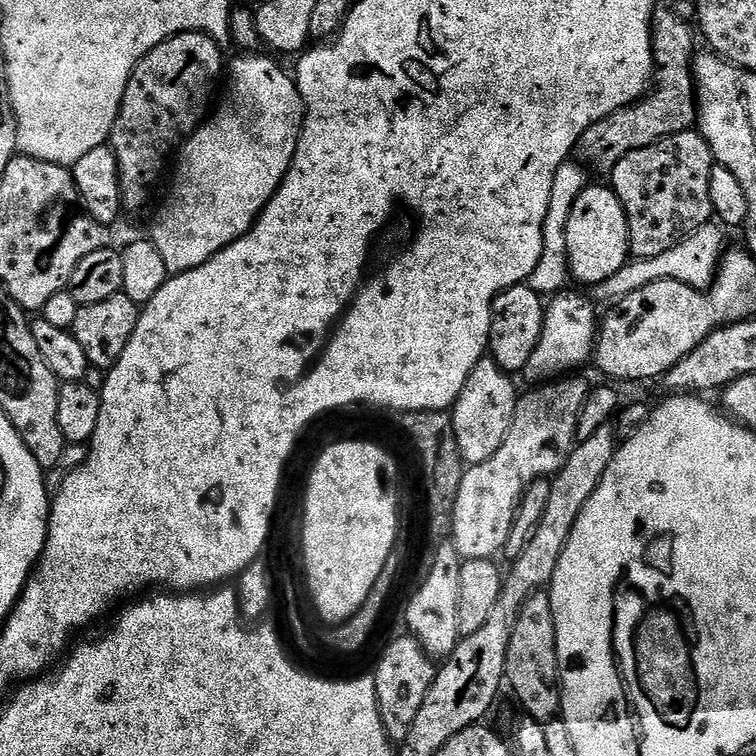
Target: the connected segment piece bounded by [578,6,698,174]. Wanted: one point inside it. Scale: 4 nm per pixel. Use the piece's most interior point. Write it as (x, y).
(671, 108)

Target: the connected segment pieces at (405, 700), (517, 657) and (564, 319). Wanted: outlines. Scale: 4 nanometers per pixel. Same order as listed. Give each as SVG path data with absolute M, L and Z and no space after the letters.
M403 635L389 642L374 671L378 710L388 739L392 742L404 740L406 734L410 734L410 726L414 726L414 718L418 718L418 710L422 710L422 702L426 702L426 694L438 671L433 657L428 655L415 636Z
M541 590L524 603L514 622L514 634L510 638L510 650L506 654L504 671L507 687L520 699L531 719L541 722L560 716L560 659L556 653L556 627L554 610L550 606L547 591Z
M565 290L549 299L544 309L544 325L542 338L538 338L538 346L534 354L530 354L530 362L526 362L522 376L529 380L529 385L536 386L541 382L551 382L563 377L571 368L580 368L589 363L590 349L598 332L597 305L591 299L579 296L573 290Z

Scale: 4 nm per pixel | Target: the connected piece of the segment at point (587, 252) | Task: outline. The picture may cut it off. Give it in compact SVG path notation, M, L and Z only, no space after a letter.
M589 186L576 196L566 222L566 254L568 270L573 281L595 286L614 278L618 270L629 263L628 219L622 202L611 187L595 188Z

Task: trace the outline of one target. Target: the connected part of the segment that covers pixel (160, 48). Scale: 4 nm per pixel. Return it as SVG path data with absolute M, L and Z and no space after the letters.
M183 32L162 42L132 71L130 82L126 86L126 94L122 98L120 112L112 127L110 147L118 158L118 174L124 212L136 212L148 200L152 192L152 183L160 176L164 163L177 155L178 149L209 115L208 103L216 92L216 83L221 83L226 72L226 60L221 45L201 32Z

